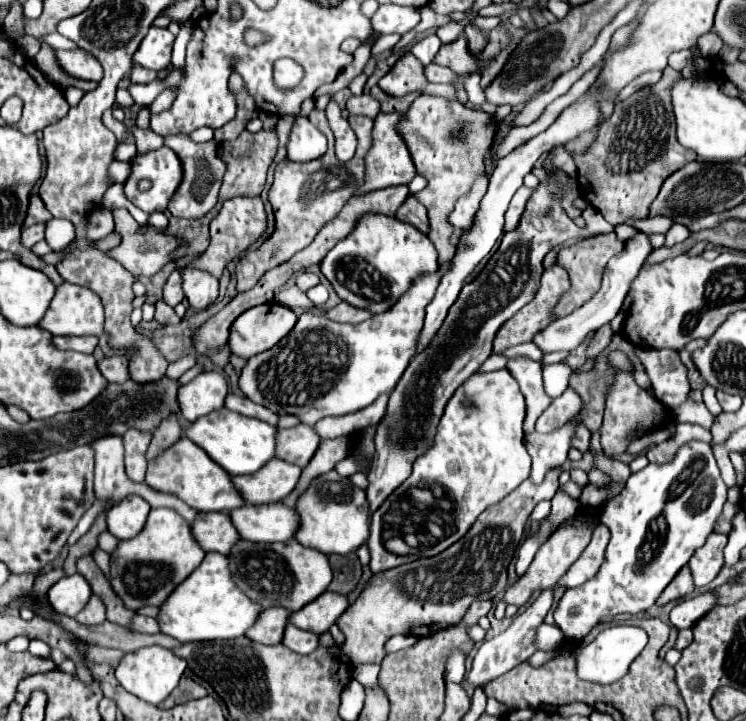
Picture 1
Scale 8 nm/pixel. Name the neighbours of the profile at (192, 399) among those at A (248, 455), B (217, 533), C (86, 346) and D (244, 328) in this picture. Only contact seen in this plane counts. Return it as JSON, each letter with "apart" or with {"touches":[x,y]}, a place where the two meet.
{"A":{"touches":[206,415]},"B":"apart","C":"apart","D":"apart"}

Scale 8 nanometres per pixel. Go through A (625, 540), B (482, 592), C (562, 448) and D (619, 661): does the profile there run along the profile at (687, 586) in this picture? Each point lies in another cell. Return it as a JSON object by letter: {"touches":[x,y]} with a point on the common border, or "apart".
{"A":{"touches":[670,581]},"B":"apart","C":"apart","D":"apart"}

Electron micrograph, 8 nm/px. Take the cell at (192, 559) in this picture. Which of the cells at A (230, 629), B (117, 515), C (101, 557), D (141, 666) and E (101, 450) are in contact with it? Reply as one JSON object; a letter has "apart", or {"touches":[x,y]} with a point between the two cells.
{"A":{"touches":[184,579]},"B":{"touches":[141,530]},"C":{"touches":[110,568]},"D":"apart","E":{"touches":[173,509]}}

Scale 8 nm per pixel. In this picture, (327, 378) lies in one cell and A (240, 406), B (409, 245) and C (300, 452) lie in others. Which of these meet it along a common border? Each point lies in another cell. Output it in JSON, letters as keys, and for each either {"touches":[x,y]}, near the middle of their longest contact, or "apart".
{"A":{"touches":[260,404]},"B":{"touches":[407,290]},"C":{"touches":[307,424]}}

